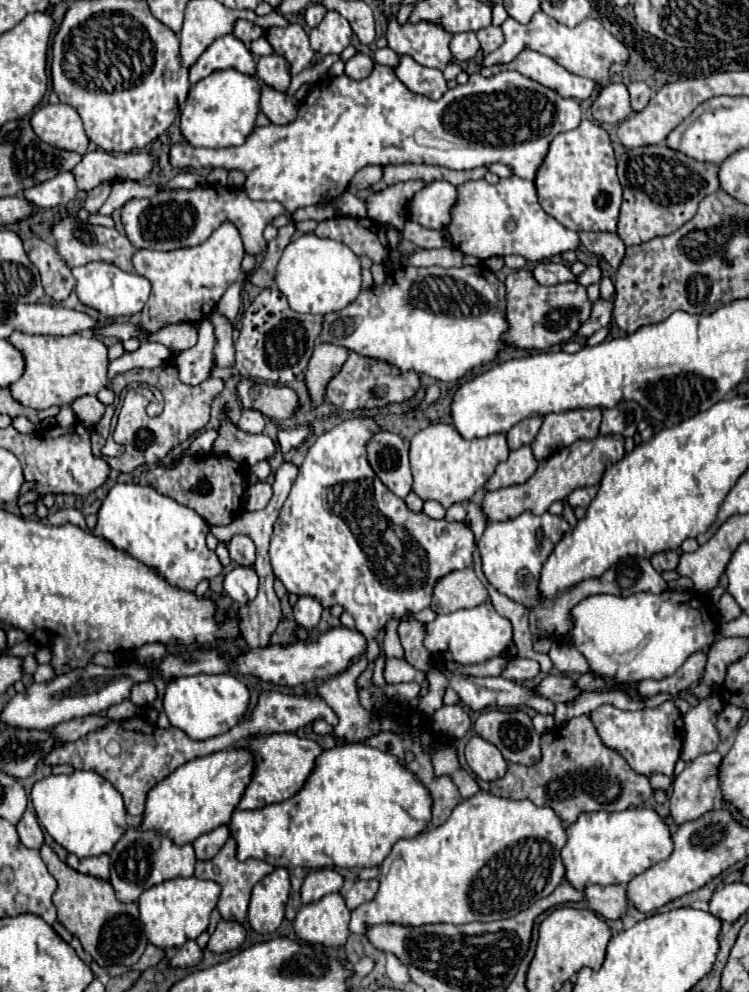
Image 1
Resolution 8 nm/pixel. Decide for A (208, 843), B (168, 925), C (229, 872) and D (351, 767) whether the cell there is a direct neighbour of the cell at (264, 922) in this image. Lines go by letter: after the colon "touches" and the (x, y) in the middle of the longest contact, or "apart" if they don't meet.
A: apart
B: apart
C: touches (251, 892)
D: touches (283, 866)

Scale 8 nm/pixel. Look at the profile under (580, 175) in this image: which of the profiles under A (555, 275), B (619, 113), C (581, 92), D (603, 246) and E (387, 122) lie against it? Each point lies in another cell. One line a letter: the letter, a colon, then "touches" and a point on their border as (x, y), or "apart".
A: apart
B: touches (598, 122)
C: apart
D: touches (596, 231)
E: touches (550, 145)

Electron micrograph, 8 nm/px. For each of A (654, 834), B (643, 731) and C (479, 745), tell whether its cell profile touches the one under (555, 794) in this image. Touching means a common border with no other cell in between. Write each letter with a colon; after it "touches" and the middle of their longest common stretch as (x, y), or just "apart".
A: touches (604, 810)
B: touches (614, 749)
C: touches (501, 776)

